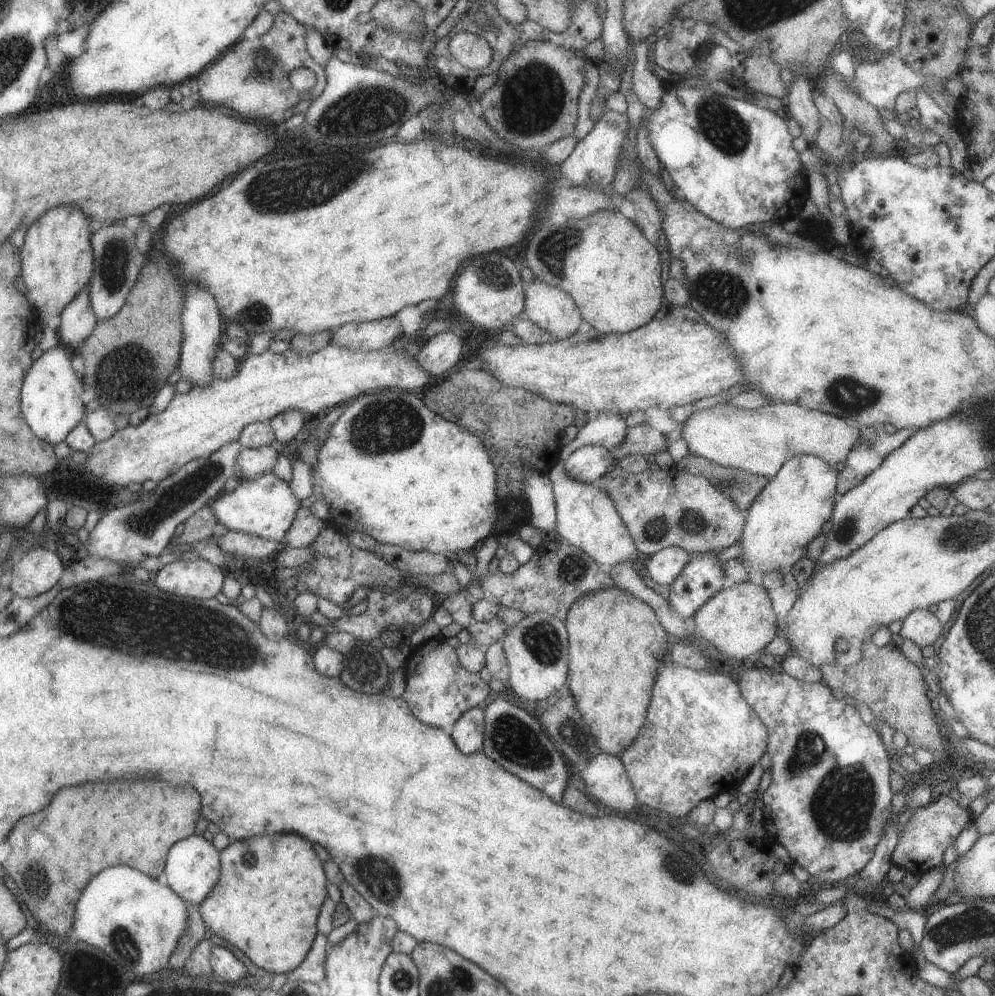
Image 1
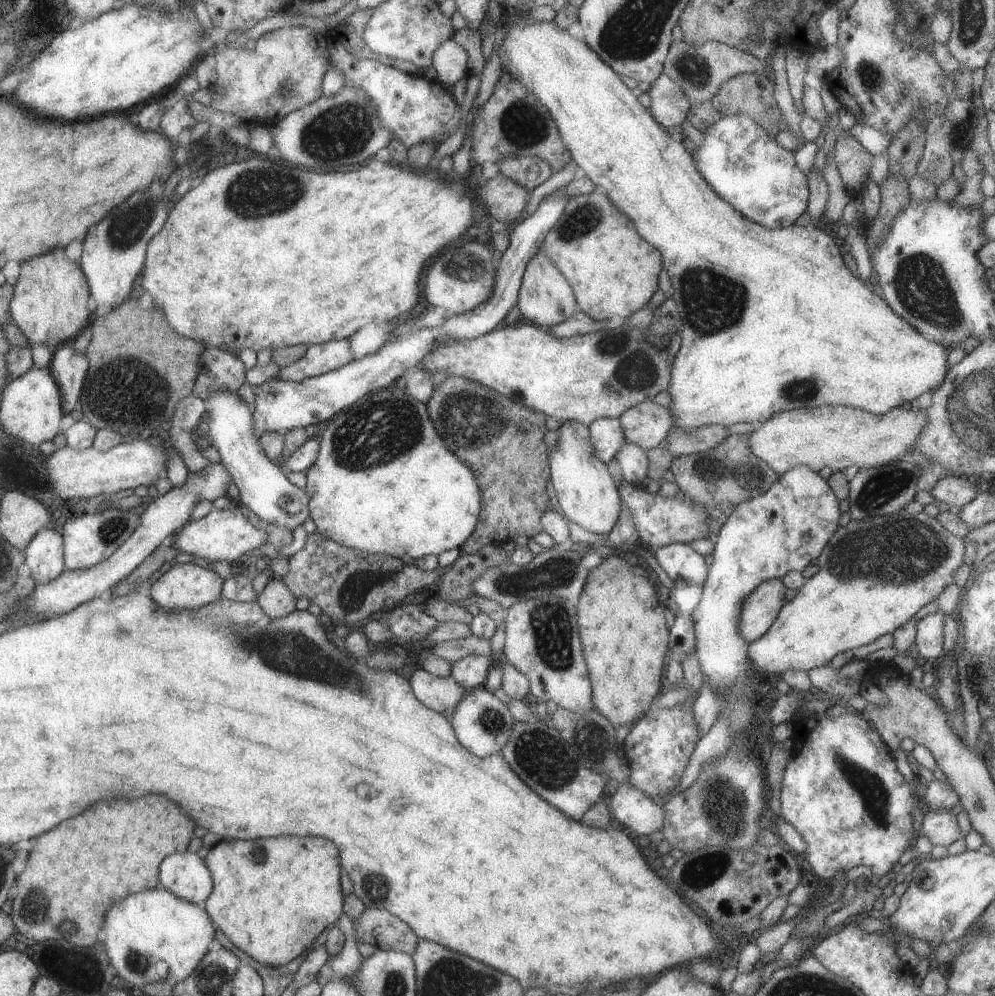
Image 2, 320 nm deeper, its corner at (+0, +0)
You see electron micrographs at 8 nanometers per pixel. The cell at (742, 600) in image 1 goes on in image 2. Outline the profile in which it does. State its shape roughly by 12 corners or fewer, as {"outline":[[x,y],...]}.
{"outline":[[780,578],[744,600],[738,629],[748,642],[767,632],[785,604]]}

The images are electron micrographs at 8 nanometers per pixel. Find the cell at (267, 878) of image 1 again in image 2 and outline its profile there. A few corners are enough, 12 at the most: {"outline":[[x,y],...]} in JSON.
{"outline":[[325,838],[218,842],[202,907],[284,965],[343,913]]}

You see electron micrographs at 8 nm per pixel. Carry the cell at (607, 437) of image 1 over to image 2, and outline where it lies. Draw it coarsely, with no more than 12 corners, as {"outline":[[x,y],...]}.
{"outline":[[624,442],[614,454],[623,480],[645,488],[648,456]]}

